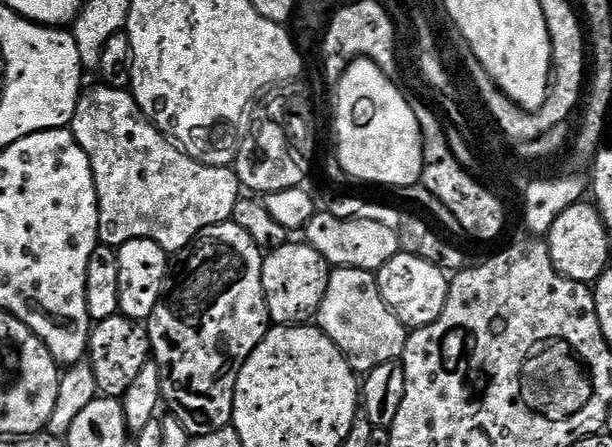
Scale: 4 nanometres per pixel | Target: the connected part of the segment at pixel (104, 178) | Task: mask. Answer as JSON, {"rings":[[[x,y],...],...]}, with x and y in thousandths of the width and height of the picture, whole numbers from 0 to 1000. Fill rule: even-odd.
{"rings":[[[157,188],[152,201],[139,199],[114,289],[154,385],[163,537],[172,550],[194,555],[212,537],[243,532],[286,573],[337,510],[374,494],[382,456],[389,456],[395,438],[392,403],[379,371],[345,371],[312,353],[229,248],[214,199],[194,201],[168,188]]]}

